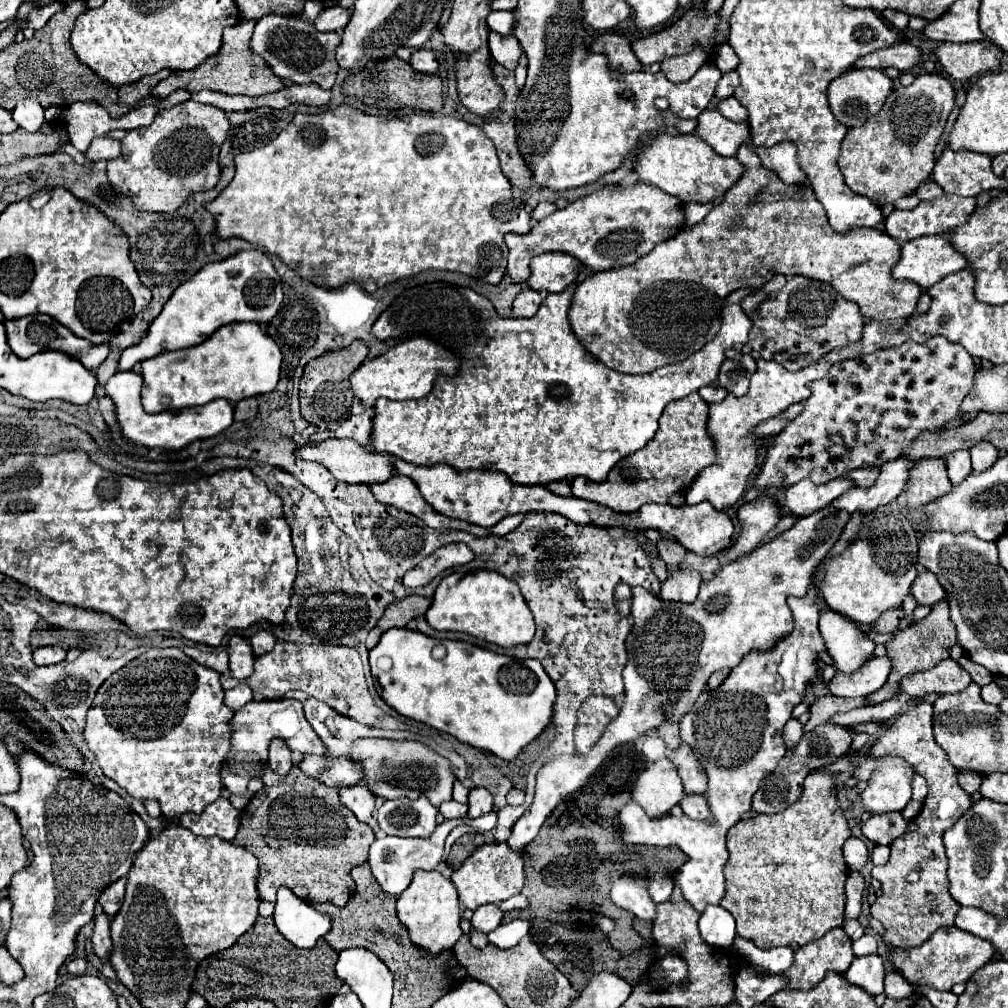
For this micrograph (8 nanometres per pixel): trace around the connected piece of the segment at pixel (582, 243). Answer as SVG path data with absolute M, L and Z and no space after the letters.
M638 181L636 185L616 185L616 187L602 187L586 197L576 199L568 207L548 215L546 219L538 221L528 235L508 233L506 245L510 249L508 255L508 273L512 277L512 283L526 283L530 277L530 261L536 255L548 253L548 251L562 251L578 261L582 261L590 271L606 271L614 267L624 267L640 259L642 255L650 253L658 243L672 239L680 229L684 227L684 215L682 215L682 201L678 197L672 197L648 183Z

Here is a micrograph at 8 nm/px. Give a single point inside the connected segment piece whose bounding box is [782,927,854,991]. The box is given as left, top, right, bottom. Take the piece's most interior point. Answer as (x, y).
(833, 952)

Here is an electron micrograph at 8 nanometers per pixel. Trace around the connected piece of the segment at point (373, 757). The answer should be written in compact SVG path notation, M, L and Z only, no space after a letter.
M358 739L350 751L350 757L362 763L368 789L382 799L418 799L426 795L432 805L440 805L452 799L452 785L456 781L452 763L426 747L420 741L388 741L388 739Z

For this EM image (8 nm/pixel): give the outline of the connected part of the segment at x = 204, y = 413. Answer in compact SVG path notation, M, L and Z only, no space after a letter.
M118 371L106 383L106 395L116 403L118 423L122 427L122 435L144 447L160 447L160 449L182 449L196 439L206 439L222 433L234 421L234 409L226 399L216 399L204 407L190 407L180 411L164 411L164 413L144 413L138 387L142 387L142 375L136 371Z

